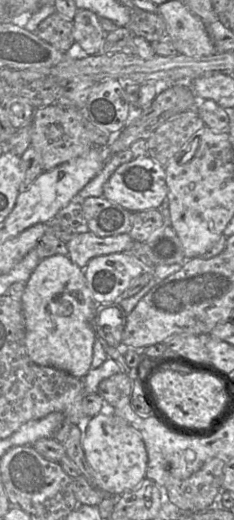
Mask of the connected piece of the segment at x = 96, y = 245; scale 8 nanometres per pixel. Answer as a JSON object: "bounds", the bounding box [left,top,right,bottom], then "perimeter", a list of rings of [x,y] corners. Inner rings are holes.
{"bounds":[66,231,133,268],"perimeter":[[[87,231],[76,233],[66,244],[70,259],[80,268],[84,268],[96,256],[129,252],[133,243],[129,234],[103,237]]]}

